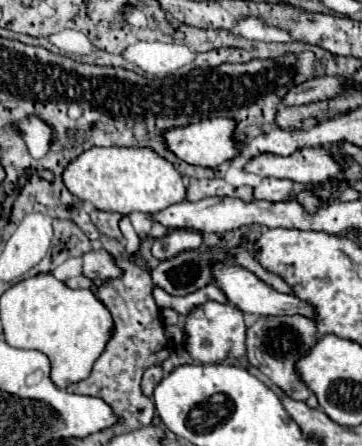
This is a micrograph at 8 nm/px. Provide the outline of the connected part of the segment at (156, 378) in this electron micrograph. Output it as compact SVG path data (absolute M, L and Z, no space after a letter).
M151 366L151 368L147 368L145 374L143 374L141 392L151 398L153 390L155 390L155 386L161 382L161 378L163 378L163 368L161 368L161 366Z

